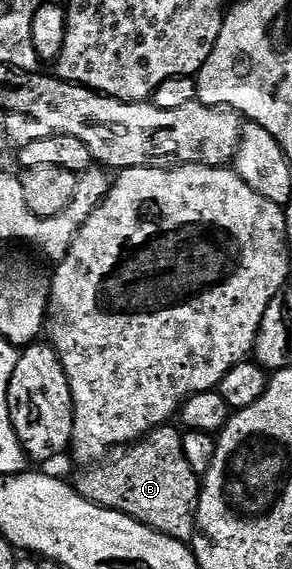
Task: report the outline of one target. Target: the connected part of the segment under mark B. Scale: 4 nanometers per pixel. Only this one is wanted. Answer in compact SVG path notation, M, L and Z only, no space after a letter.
M164 426L150 433L142 442L128 447L123 454L120 460L112 459L96 467L94 471L84 471L87 473L77 481L79 493L86 500L93 500L103 508L112 508L132 516L134 520L140 520L142 524L147 524L161 534L172 536L175 540L190 541L197 532L201 478L195 473L193 466L189 466L189 458L185 458L182 435L178 431L175 433L171 426Z

